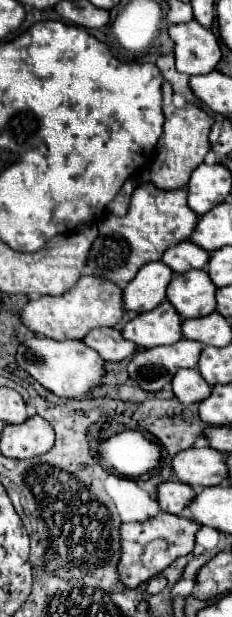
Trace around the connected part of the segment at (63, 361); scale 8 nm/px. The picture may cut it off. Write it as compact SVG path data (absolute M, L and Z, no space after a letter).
M30 338L18 346L16 352L18 366L24 368L32 378L36 378L44 388L54 392L62 398L78 398L86 396L90 390L98 388L102 384L102 378L106 376L104 360L88 348L82 340L52 340L52 338Z

